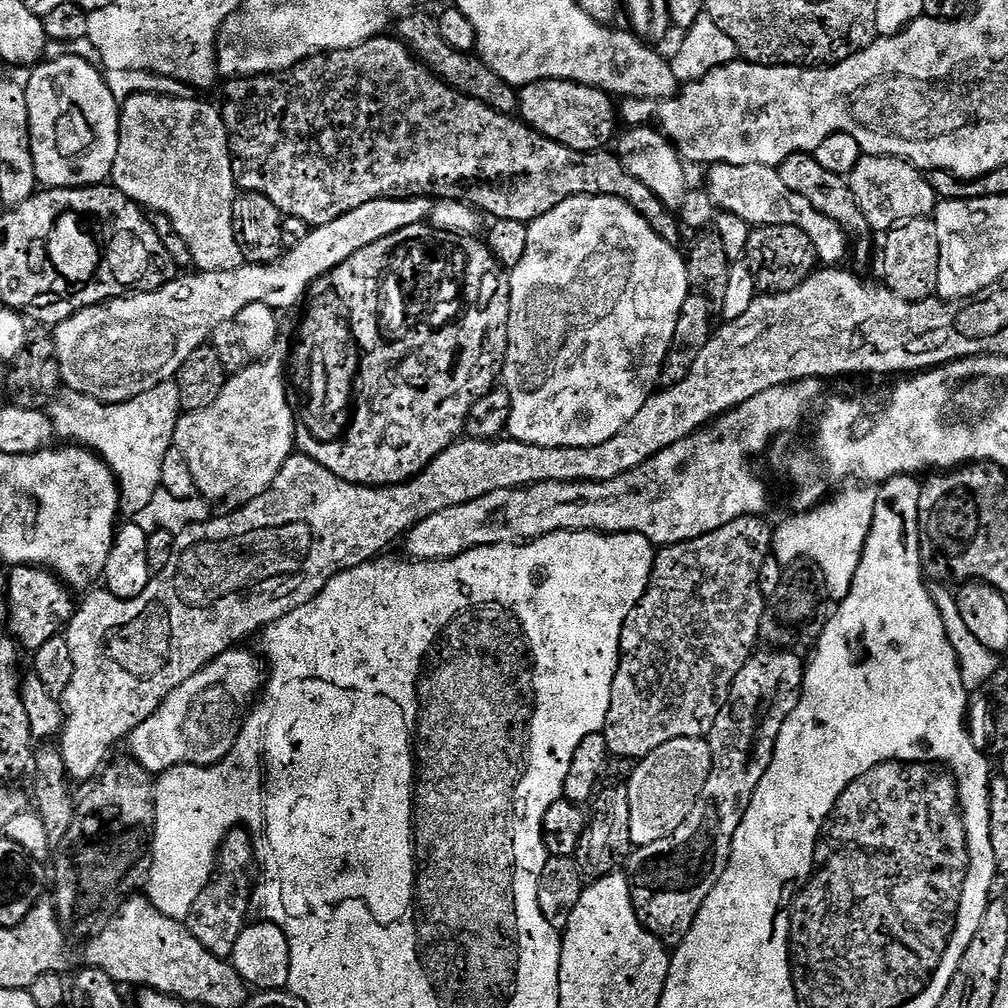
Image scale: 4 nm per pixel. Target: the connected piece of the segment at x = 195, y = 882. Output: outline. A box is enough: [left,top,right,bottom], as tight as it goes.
[147,764,244,918]

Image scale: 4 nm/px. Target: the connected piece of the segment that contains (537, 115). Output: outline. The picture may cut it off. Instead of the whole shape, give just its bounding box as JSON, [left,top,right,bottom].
[518,80,606,149]

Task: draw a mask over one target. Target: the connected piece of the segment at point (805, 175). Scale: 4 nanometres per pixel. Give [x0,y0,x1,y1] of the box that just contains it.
[777,152,873,264]

